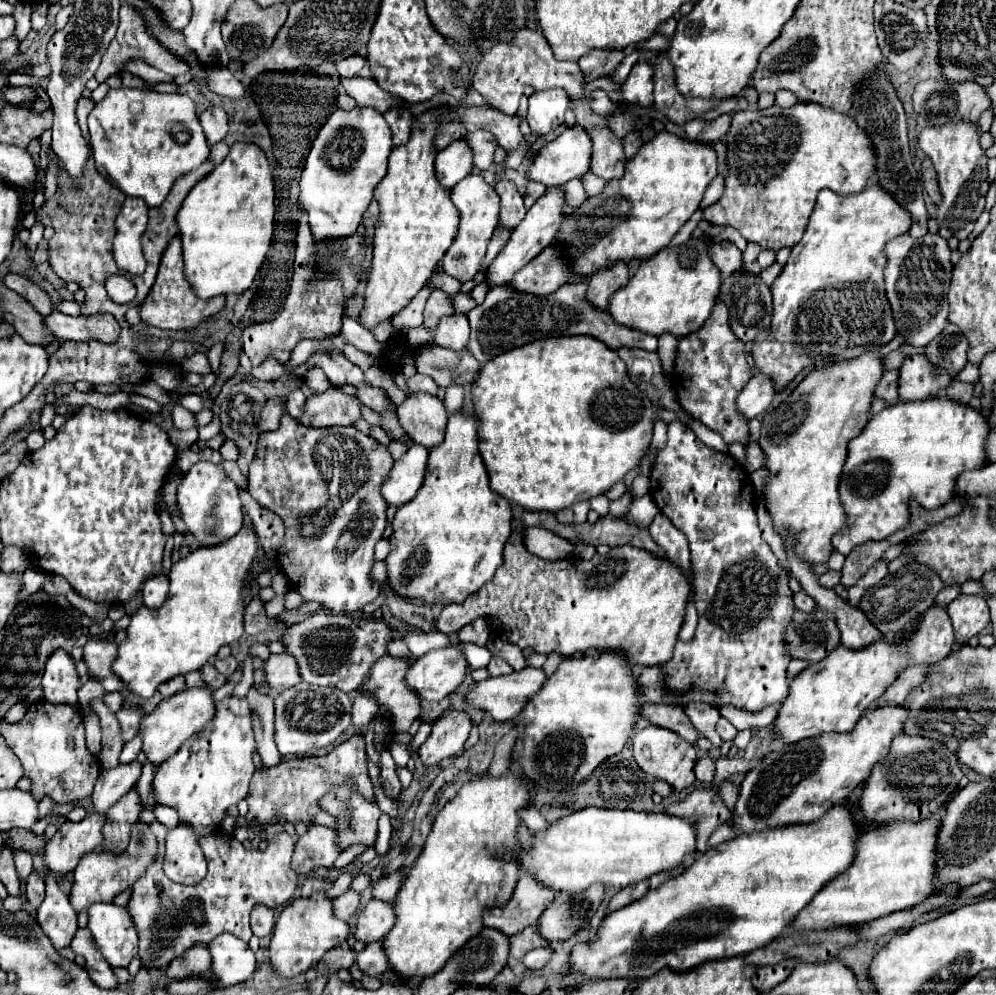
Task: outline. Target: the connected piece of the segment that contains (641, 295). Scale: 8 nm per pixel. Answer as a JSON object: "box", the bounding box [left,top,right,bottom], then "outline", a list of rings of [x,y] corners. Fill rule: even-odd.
{"box":[609,237,721,337],"outline":[[[691,237],[679,247],[661,249],[651,259],[641,261],[631,281],[609,301],[609,313],[619,325],[631,325],[651,335],[671,333],[683,337],[703,325],[719,297],[721,273],[711,261],[709,237]]]}

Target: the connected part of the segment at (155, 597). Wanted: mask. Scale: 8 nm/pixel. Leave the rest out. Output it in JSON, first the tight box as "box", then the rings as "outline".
{"box":[143,575,169,609],"outline":[[[155,575],[151,577],[151,581],[147,581],[147,585],[143,585],[143,603],[149,609],[161,607],[165,597],[167,597],[167,589],[169,589],[169,581],[167,575]]]}

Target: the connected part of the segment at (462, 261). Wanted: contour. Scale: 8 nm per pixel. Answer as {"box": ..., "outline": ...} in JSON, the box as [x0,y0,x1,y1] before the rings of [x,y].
{"box":[443,173,499,281],"outline":[[[471,173],[451,189],[451,201],[461,213],[461,223],[459,223],[459,233],[457,233],[451,249],[443,257],[443,269],[447,275],[451,275],[459,281],[469,281],[479,271],[481,261],[483,261],[485,251],[487,251],[487,245],[489,245],[493,231],[497,227],[499,195],[481,175]]]}

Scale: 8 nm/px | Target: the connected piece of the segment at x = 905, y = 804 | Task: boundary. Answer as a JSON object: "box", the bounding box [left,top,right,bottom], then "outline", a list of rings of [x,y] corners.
{"box":[859,733,963,823],"outline":[[[899,733],[891,743],[887,757],[879,761],[869,775],[859,805],[865,819],[873,823],[889,823],[891,819],[921,821],[955,795],[961,777],[963,773],[955,753],[951,753],[943,743],[919,735]]]}

